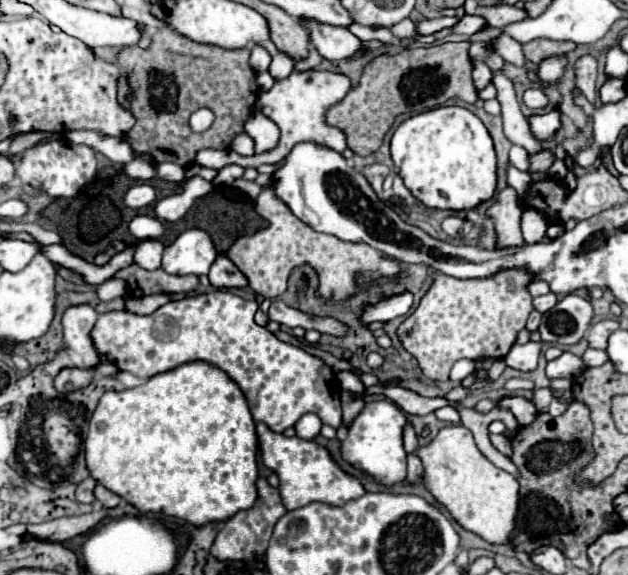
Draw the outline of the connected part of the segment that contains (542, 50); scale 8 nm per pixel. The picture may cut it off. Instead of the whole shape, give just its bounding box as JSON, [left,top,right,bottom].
[525,38,575,64]

